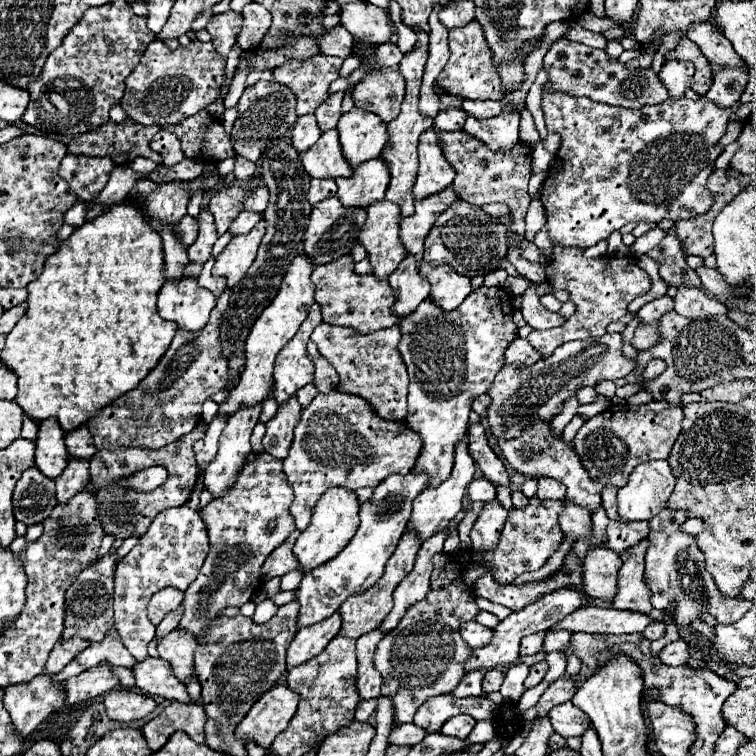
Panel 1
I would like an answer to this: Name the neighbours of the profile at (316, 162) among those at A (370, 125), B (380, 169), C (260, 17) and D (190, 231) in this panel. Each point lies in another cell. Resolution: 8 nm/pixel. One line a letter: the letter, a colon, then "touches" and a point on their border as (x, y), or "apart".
A: touches (342, 150)
B: touches (345, 176)
C: apart
D: apart

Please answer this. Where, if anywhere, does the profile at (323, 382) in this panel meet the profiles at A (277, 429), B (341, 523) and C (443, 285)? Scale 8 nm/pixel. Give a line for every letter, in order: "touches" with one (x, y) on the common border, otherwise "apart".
A: apart
B: apart
C: apart

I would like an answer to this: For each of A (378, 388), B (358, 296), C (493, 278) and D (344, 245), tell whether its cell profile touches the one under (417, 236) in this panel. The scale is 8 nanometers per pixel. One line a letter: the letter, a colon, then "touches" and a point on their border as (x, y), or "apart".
A: apart
B: apart
C: apart
D: apart

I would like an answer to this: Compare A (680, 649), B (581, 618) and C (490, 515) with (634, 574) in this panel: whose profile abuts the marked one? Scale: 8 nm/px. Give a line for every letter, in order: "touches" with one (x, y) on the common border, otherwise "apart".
A: apart
B: touches (629, 610)
C: apart

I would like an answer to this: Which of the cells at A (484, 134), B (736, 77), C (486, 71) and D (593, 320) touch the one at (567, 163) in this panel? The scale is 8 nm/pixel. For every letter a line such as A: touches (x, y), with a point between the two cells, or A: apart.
A: apart
B: touches (715, 103)
C: apart
D: touches (568, 247)

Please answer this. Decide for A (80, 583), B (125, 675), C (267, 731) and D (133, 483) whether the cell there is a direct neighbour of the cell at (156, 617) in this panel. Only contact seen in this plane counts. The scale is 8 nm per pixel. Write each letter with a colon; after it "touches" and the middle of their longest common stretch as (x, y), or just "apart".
A: apart
B: apart
C: apart
D: apart

